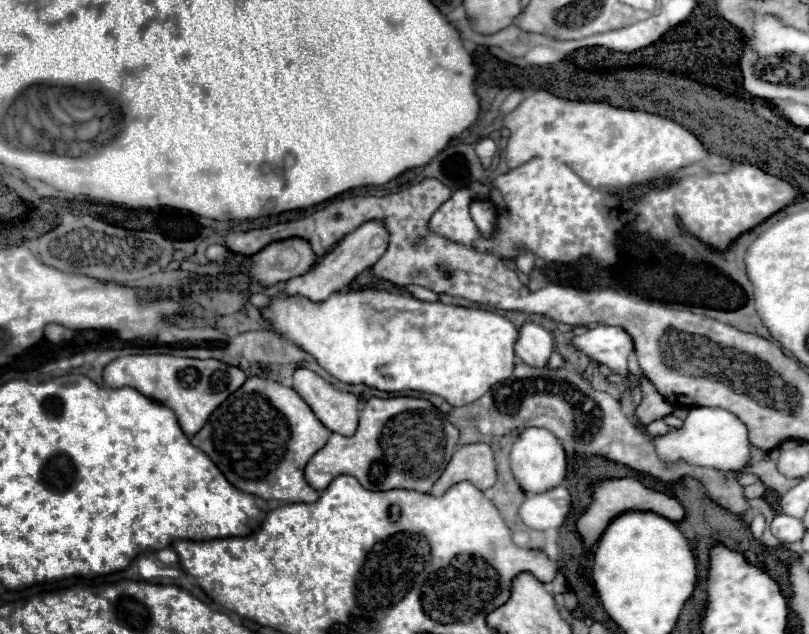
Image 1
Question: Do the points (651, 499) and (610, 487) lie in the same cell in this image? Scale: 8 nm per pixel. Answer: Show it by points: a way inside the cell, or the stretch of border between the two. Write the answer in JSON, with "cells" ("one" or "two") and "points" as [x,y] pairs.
{"cells":"one","points":[[631,492]]}

